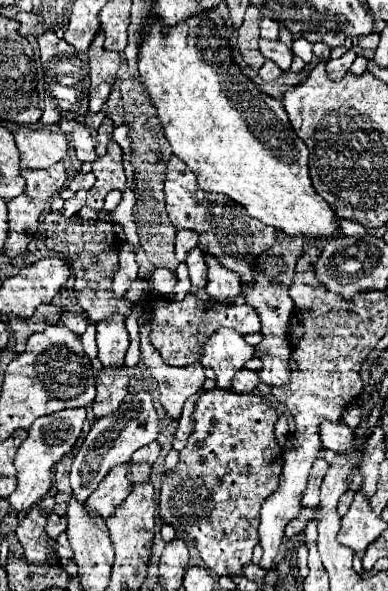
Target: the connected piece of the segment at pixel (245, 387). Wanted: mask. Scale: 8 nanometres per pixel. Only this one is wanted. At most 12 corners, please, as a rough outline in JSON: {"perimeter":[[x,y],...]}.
{"perimeter":[[240,369],[232,379],[236,393],[250,393],[260,383],[256,371]]}

